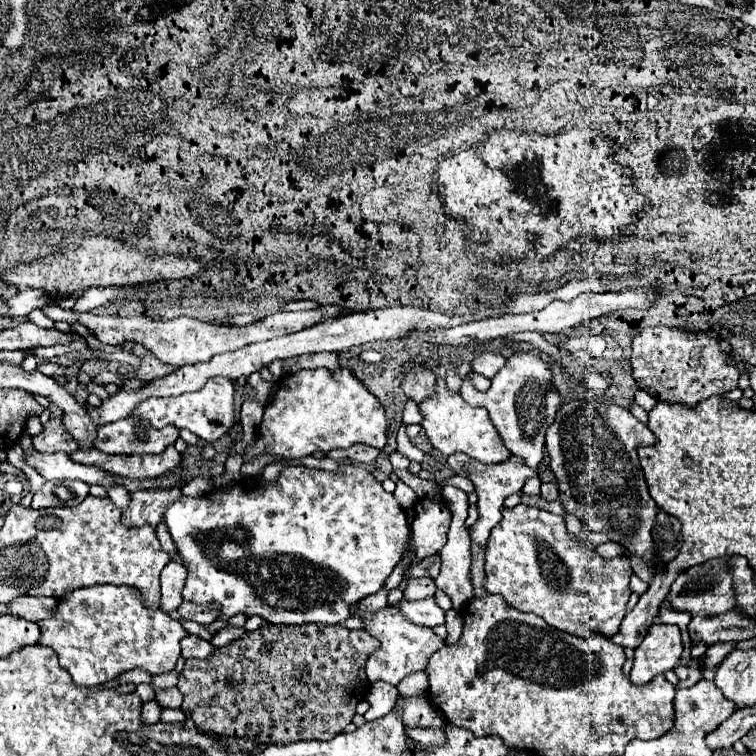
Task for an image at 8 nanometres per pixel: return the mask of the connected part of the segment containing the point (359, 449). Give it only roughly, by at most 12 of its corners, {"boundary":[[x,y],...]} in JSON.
{"boundary":[[356,444],[349,449],[332,450],[327,457],[340,462],[350,459],[375,464],[380,450]]}

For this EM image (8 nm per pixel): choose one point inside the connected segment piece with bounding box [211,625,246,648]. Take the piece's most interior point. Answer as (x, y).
(229, 633)

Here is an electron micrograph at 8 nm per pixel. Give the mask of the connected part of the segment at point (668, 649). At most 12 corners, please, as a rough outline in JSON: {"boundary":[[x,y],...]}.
{"boundary":[[654,623],[634,649],[630,679],[644,685],[674,669],[680,629]]}

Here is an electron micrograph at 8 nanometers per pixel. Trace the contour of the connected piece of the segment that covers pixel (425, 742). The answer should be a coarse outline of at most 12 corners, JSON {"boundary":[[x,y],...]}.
{"boundary":[[406,729],[422,747],[444,745],[442,729]]}

